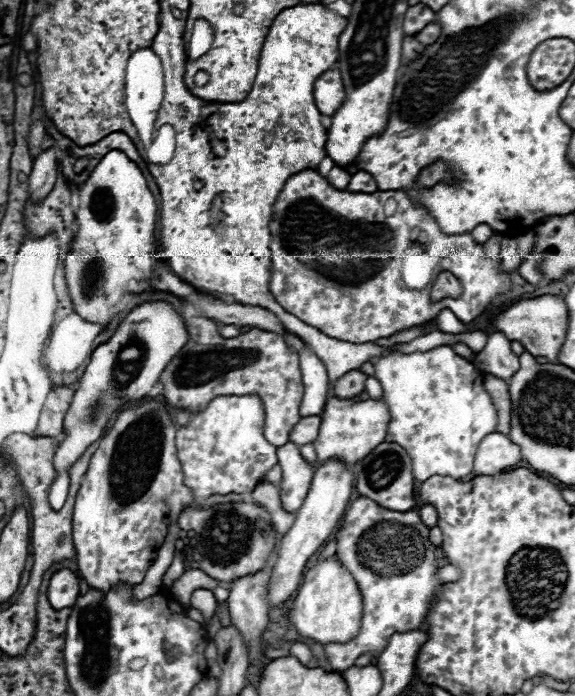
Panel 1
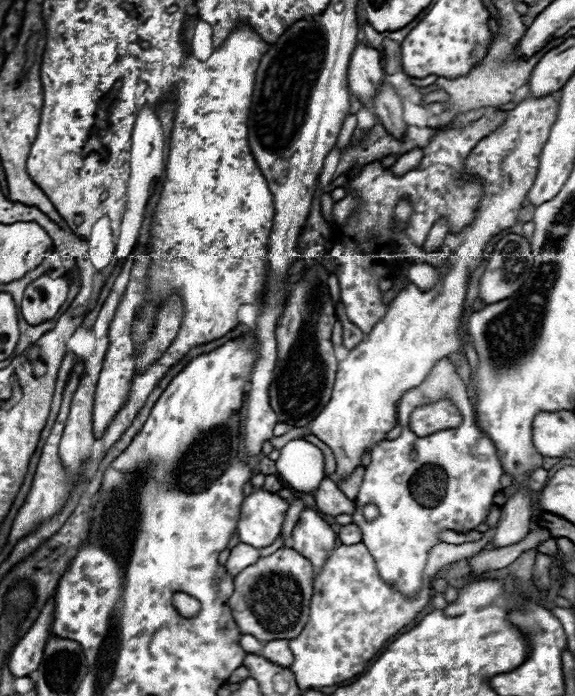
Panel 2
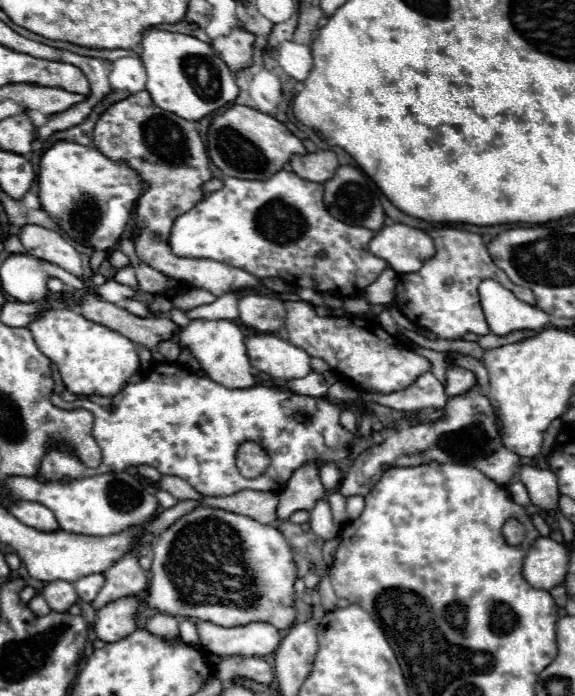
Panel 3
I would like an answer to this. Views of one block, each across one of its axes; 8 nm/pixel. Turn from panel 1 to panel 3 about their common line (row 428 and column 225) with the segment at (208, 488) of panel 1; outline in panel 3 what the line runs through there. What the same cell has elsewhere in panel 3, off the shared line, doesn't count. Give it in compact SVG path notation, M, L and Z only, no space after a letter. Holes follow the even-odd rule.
M280 170L268 180L224 178L224 186L220 190L204 196L194 208L174 220L168 244L174 256L218 260L234 268L242 268L256 278L282 278L296 288L312 288L316 292L330 292L342 298L360 296L362 290L386 268L386 262L368 252L368 240L374 232L332 218L322 202L322 194L322 184L304 180L286 170Z

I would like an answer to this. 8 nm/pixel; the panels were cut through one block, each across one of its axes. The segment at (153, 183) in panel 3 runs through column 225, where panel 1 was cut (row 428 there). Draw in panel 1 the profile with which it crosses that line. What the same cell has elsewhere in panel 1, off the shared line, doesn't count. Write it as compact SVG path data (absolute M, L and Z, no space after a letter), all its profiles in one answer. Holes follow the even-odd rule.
M194 316L186 318L188 344L168 362L160 374L160 384L164 386L162 400L174 410L186 410L190 414L202 412L210 400L216 396L242 396L256 394L264 404L264 436L274 446L284 446L290 442L290 432L300 422L300 402L304 394L302 374L298 364L298 352L286 344L286 340L268 330L252 328L236 338L218 336L218 326L206 320L206 330L202 322L194 326Z

